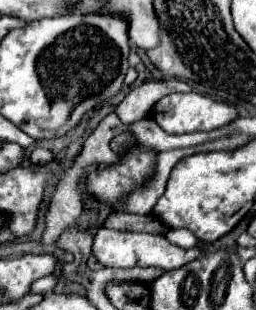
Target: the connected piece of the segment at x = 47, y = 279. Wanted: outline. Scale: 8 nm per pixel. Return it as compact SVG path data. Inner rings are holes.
M50 274L50 276L44 276L44 278L40 278L40 280L36 280L34 284L32 284L32 294L46 294L46 292L52 292L54 290L54 286L58 284L58 276L56 274Z

